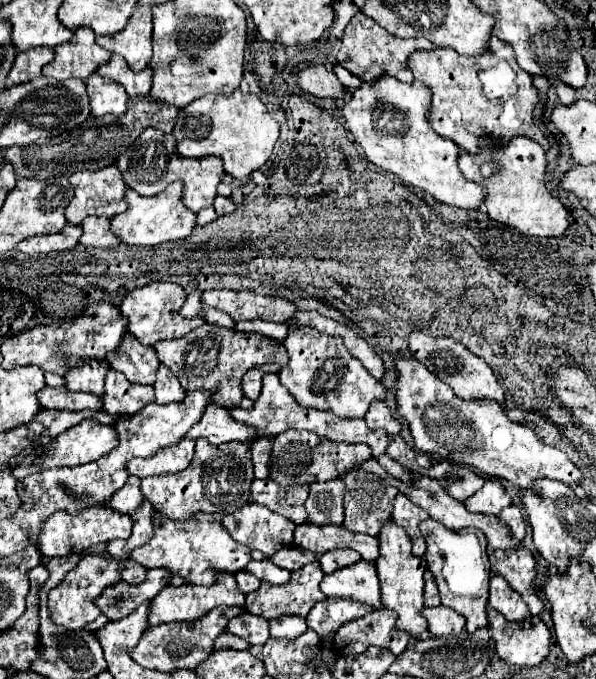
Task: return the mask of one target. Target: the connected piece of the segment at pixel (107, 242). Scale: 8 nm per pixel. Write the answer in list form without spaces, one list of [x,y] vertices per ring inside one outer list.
[[[85,217],[81,227],[83,235],[79,241],[85,247],[115,247],[121,243],[121,239],[111,231],[109,217]]]

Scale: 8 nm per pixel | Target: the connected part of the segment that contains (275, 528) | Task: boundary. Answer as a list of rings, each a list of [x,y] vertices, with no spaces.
[[[249,503],[233,515],[223,517],[221,523],[237,543],[257,549],[267,557],[283,547],[293,547],[295,525],[287,517],[257,503]]]

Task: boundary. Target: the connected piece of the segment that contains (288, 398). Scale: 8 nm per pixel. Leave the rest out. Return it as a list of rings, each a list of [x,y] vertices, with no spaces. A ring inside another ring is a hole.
[[[267,373],[263,379],[263,387],[261,387],[261,395],[257,397],[257,401],[253,403],[251,409],[231,409],[233,419],[243,421],[251,427],[257,429],[259,435],[277,435],[283,433],[287,429],[305,429],[311,433],[317,433],[319,437],[331,439],[331,441],[345,441],[345,443],[367,443],[373,449],[373,457],[399,481],[411,481],[411,475],[405,467],[393,463],[393,459],[387,457],[385,449],[389,445],[389,435],[385,431],[369,431],[369,427],[365,425],[365,419],[341,419],[337,415],[333,415],[333,411],[317,411],[311,407],[301,407],[293,395],[289,395],[289,391],[279,383],[277,373]]]

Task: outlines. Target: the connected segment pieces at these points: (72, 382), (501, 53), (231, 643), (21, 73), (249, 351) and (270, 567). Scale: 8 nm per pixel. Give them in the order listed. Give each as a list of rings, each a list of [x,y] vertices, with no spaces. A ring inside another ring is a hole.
[[[85,361],[83,367],[75,367],[71,371],[67,371],[65,381],[67,381],[67,389],[69,391],[89,391],[95,395],[103,395],[103,383],[105,383],[105,375],[109,371],[109,363],[107,361]]]
[[[495,35],[489,41],[489,51],[477,57],[465,57],[449,47],[417,49],[407,59],[415,79],[431,91],[429,123],[441,137],[451,139],[467,153],[481,153],[485,149],[505,147],[517,135],[531,137],[549,151],[549,141],[533,123],[533,111],[539,101],[531,75],[527,75],[515,61],[513,47],[499,41]]]
[[[223,633],[221,639],[215,641],[215,651],[217,649],[239,649],[239,651],[249,651],[249,643],[245,643],[245,639],[237,639],[237,635],[229,635]]]
[[[35,47],[33,51],[19,53],[9,71],[9,81],[13,85],[21,85],[25,81],[41,77],[41,69],[53,61],[53,53],[55,51],[51,47]]]
[[[203,323],[201,327],[193,329],[189,335],[181,337],[181,339],[157,341],[155,351],[159,355],[159,361],[177,375],[183,389],[209,391],[211,403],[227,407],[227,409],[237,407],[241,403],[241,399],[243,399],[241,377],[249,369],[257,367],[257,363],[259,365],[263,365],[263,363],[285,365],[289,361],[285,347],[281,347],[281,343],[275,343],[265,335],[237,333],[237,331],[209,325],[209,323]]]
[[[263,559],[263,561],[249,561],[245,565],[245,571],[255,575],[257,579],[261,581],[269,581],[273,585],[281,585],[281,583],[287,583],[291,579],[291,573],[277,567],[275,563],[271,563],[269,559]]]

